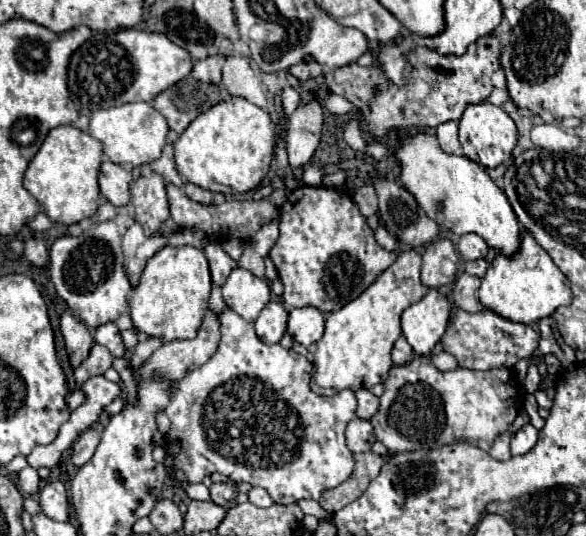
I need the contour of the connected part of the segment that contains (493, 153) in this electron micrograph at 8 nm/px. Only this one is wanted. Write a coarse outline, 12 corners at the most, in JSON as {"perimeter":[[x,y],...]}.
{"perimeter":[[483,101],[459,121],[463,155],[497,167],[517,145],[517,127]]}

